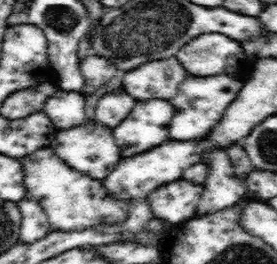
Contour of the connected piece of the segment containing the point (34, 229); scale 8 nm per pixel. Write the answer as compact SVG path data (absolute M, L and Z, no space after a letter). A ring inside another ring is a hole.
M26 197L17 205L22 217L18 243L34 243L52 231L46 213L37 201Z

